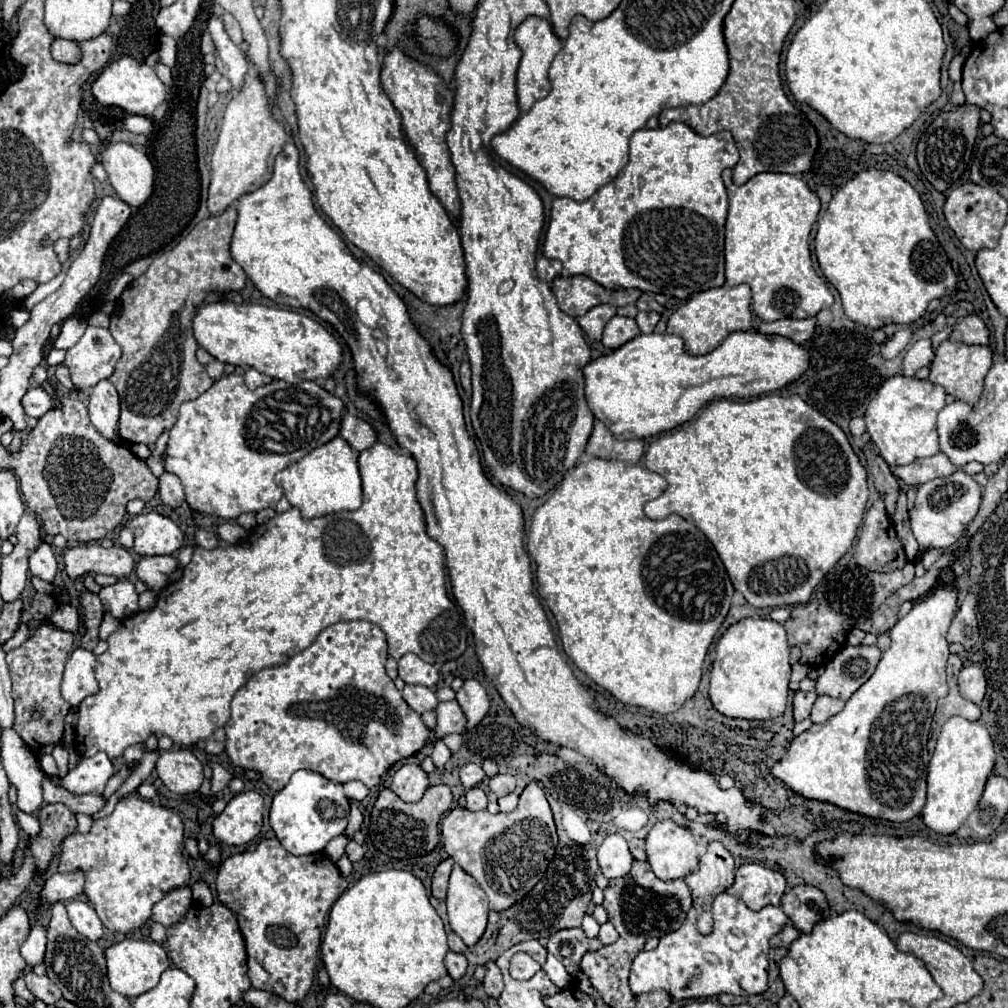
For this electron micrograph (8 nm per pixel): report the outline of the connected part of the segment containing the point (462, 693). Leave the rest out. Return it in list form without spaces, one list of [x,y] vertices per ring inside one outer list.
[[[464,680],[462,688],[456,692],[456,700],[462,706],[466,718],[468,718],[468,726],[466,728],[474,728],[488,712],[488,694],[484,690],[484,686],[478,680]]]

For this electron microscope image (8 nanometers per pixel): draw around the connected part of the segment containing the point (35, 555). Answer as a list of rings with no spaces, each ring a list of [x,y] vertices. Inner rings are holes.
[[[40,542],[40,546],[32,552],[32,556],[28,560],[28,568],[34,576],[38,576],[46,582],[52,582],[54,574],[56,574],[56,568],[58,568],[52,546],[46,544],[46,542]]]

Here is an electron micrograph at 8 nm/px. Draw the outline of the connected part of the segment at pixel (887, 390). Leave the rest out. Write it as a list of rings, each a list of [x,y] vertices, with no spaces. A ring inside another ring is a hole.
[[[906,376],[888,378],[882,388],[870,400],[864,420],[872,442],[880,450],[880,456],[890,466],[912,464],[918,458],[934,456],[940,452],[936,434],[936,416],[944,408],[946,392],[928,380],[916,380]]]

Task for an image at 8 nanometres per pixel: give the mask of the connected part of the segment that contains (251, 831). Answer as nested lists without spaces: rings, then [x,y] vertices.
[[[254,790],[236,794],[226,808],[214,818],[212,832],[218,842],[228,846],[242,846],[254,840],[262,830],[264,800]]]

